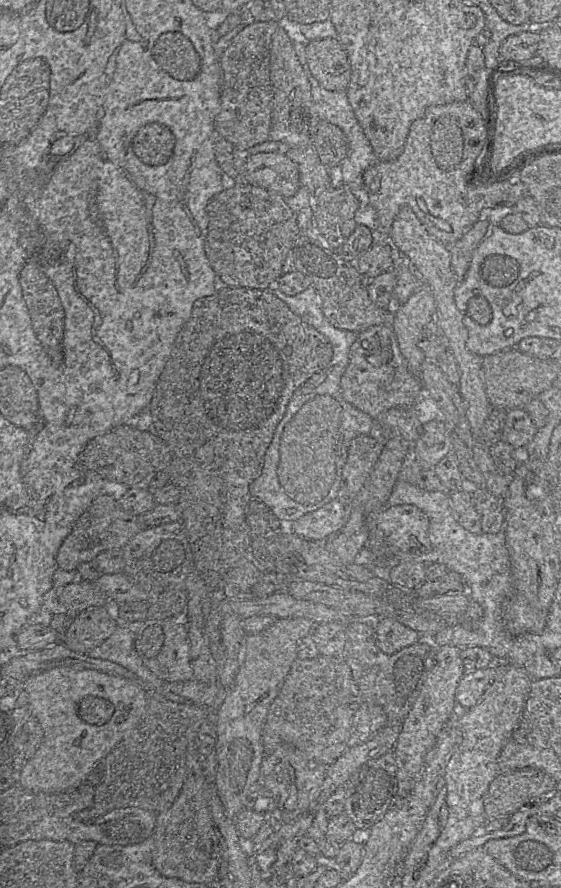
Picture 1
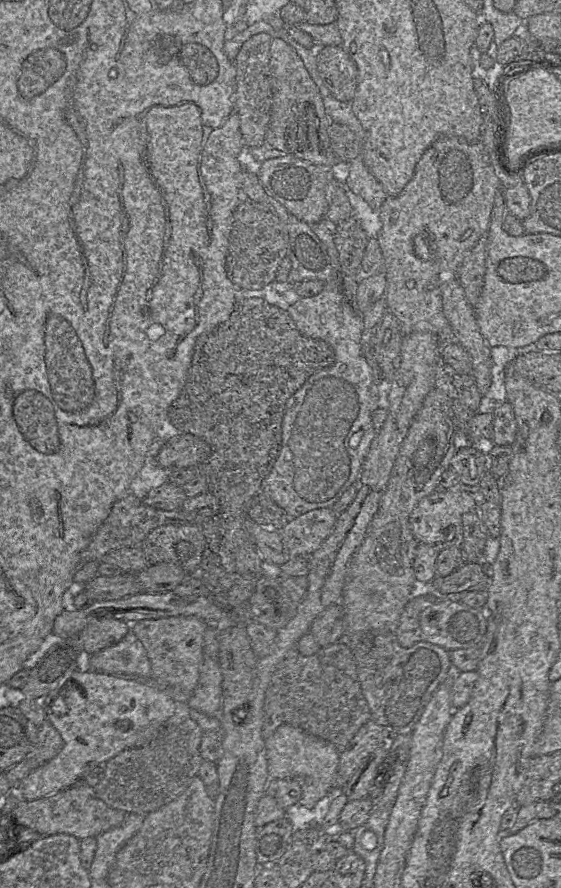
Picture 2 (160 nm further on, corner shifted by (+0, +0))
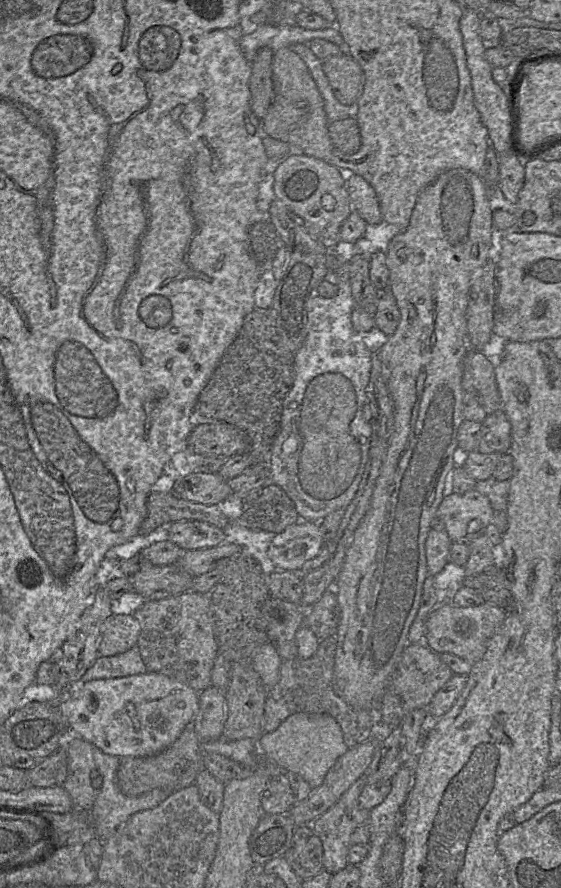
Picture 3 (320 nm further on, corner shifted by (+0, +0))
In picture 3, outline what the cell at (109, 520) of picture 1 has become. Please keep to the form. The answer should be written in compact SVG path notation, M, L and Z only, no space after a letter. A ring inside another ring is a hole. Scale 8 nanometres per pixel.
M151 492L147 499L147 514L137 535L148 535L163 524L179 520L197 520L223 529L229 519L217 504L202 504L178 498L172 493Z

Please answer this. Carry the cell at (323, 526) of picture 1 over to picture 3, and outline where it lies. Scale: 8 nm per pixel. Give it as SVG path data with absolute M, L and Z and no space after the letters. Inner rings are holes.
M318 522L294 523L275 535L267 555L277 570L301 570L305 562L318 555L324 543Z

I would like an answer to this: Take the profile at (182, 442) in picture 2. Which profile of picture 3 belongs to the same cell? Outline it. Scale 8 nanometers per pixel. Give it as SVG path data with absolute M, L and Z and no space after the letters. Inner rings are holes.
M220 421L195 426L187 447L202 457L230 457L249 450L250 440L238 427Z

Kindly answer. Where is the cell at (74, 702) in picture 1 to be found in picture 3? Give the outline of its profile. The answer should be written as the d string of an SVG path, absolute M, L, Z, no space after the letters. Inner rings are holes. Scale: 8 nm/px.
M147 671L125 677L85 682L81 690L59 704L70 730L105 754L143 757L171 746L192 723L199 709L199 693L163 674Z

